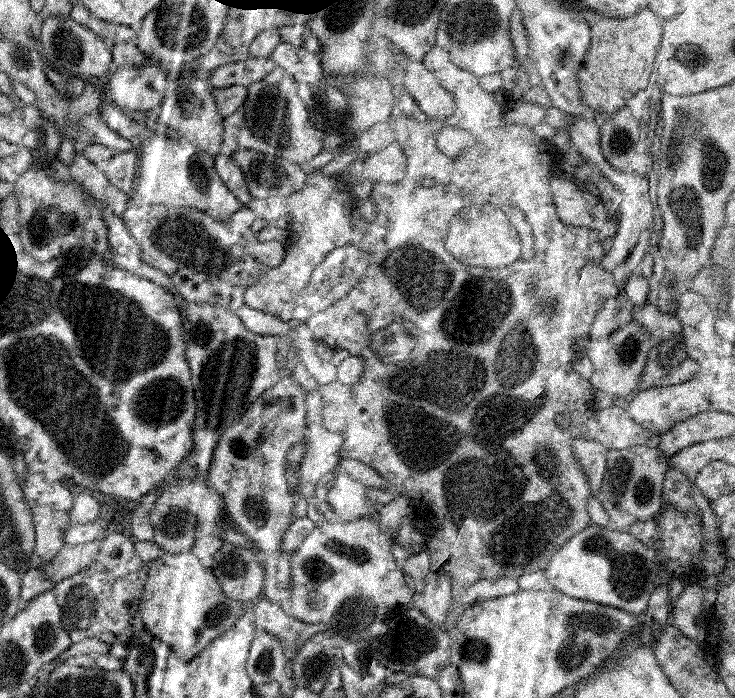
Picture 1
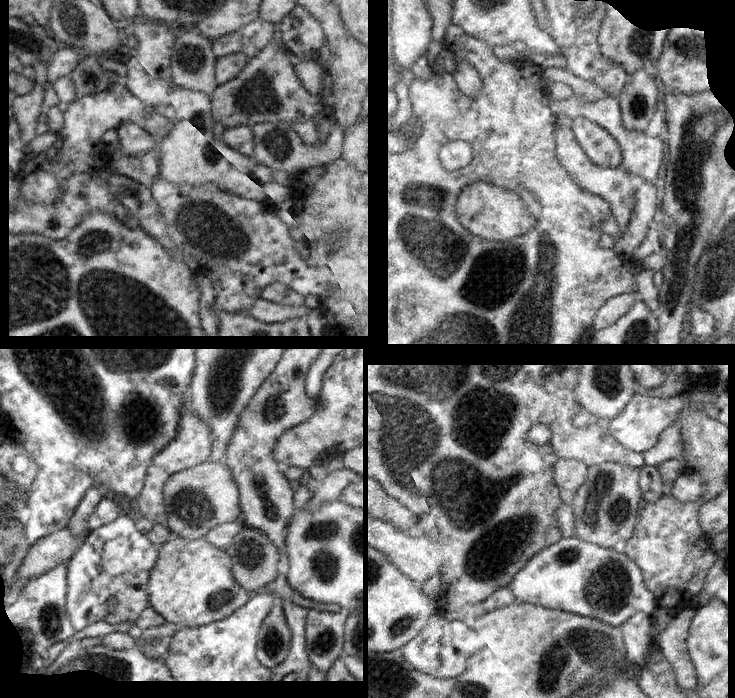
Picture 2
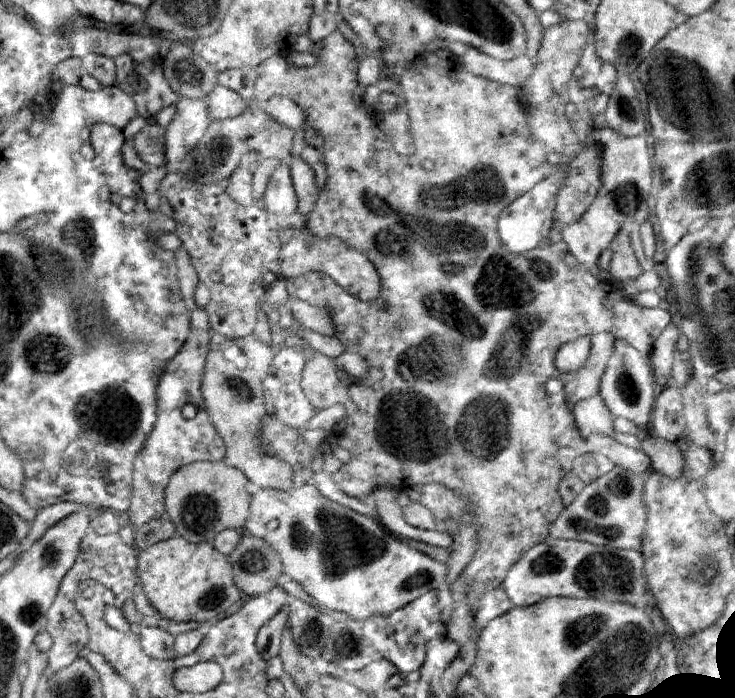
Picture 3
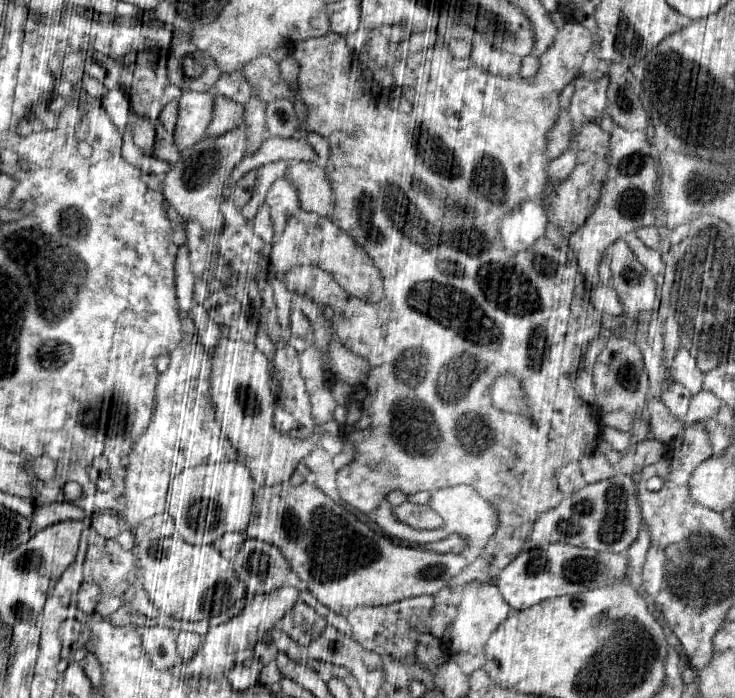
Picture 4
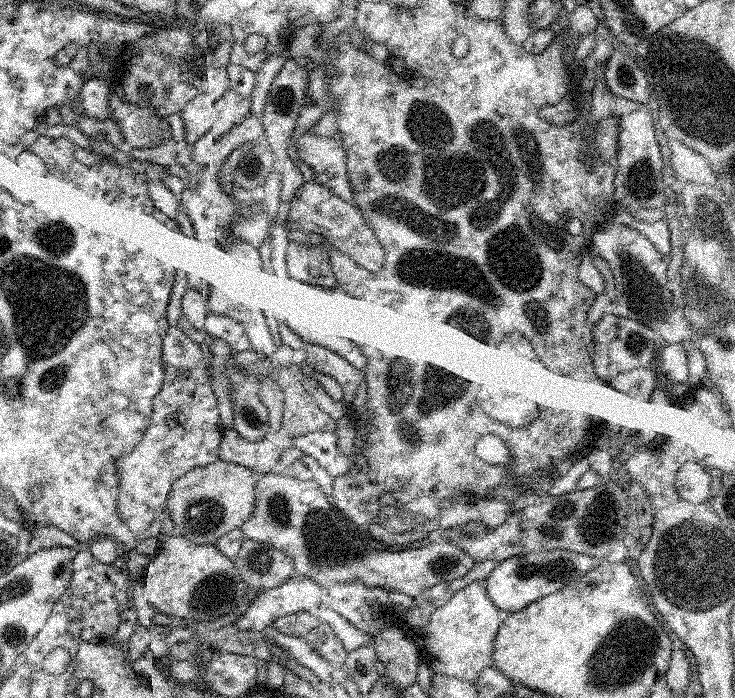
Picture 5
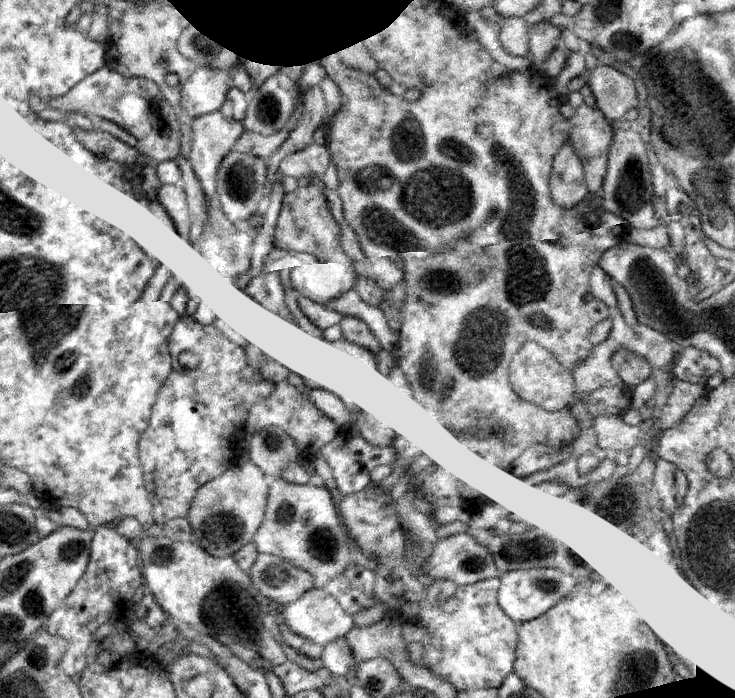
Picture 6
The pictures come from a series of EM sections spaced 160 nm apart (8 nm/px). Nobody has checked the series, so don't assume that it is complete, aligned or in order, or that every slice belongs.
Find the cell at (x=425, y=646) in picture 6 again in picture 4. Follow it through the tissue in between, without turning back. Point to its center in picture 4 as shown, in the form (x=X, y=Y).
(x=483, y=608)

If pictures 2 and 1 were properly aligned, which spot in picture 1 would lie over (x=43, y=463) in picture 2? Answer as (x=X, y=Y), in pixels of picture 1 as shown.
(x=34, y=478)

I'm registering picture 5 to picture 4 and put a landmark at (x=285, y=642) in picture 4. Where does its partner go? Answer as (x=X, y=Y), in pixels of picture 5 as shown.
(x=282, y=638)

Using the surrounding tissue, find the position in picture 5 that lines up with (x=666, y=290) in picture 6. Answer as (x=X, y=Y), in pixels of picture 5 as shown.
(x=647, y=280)

